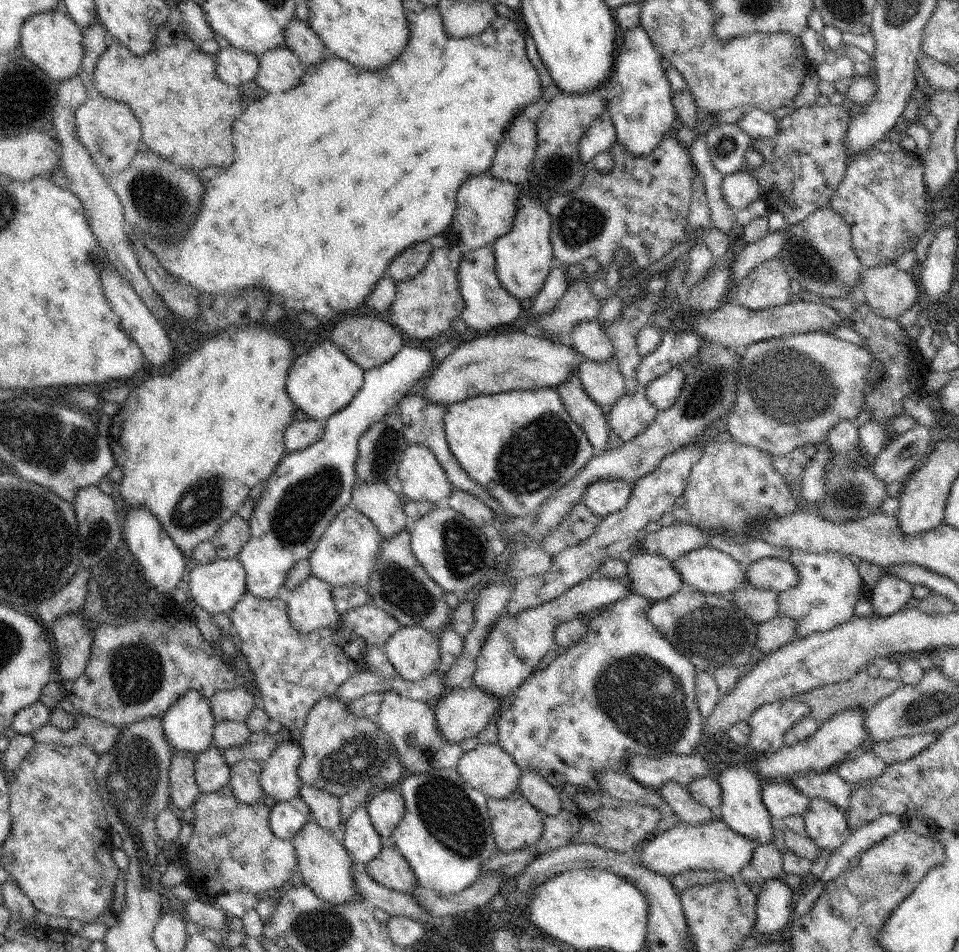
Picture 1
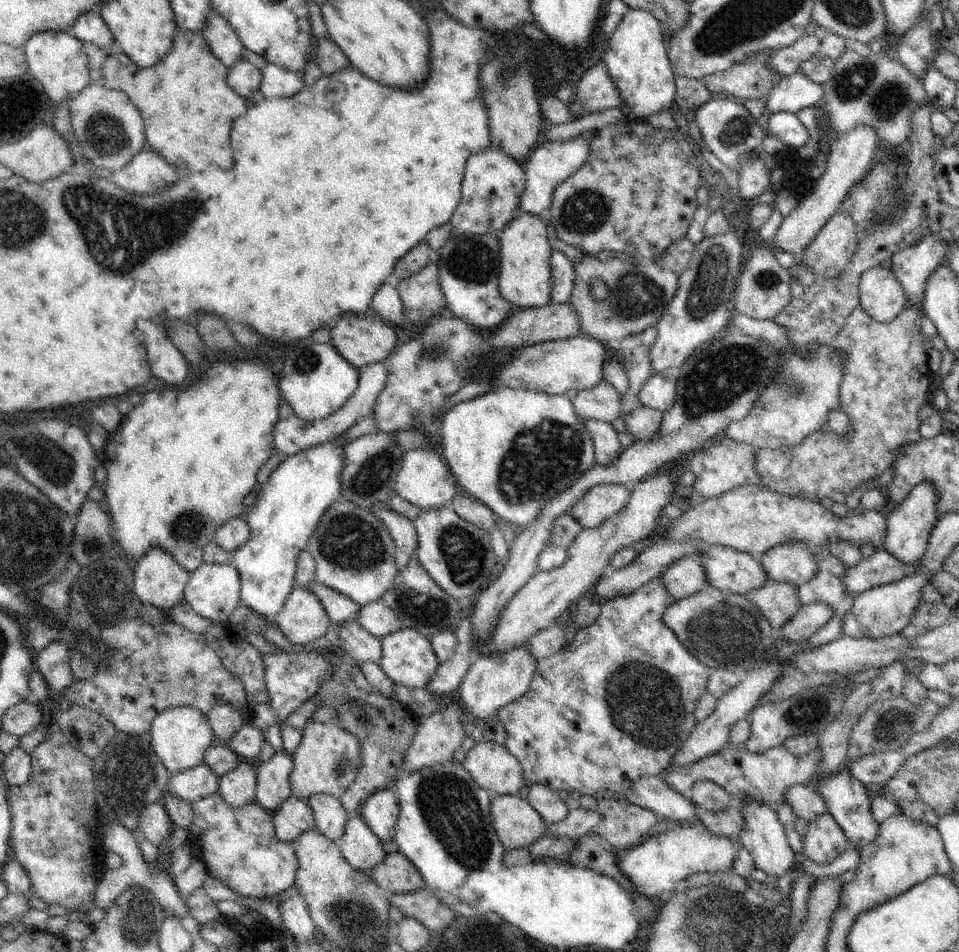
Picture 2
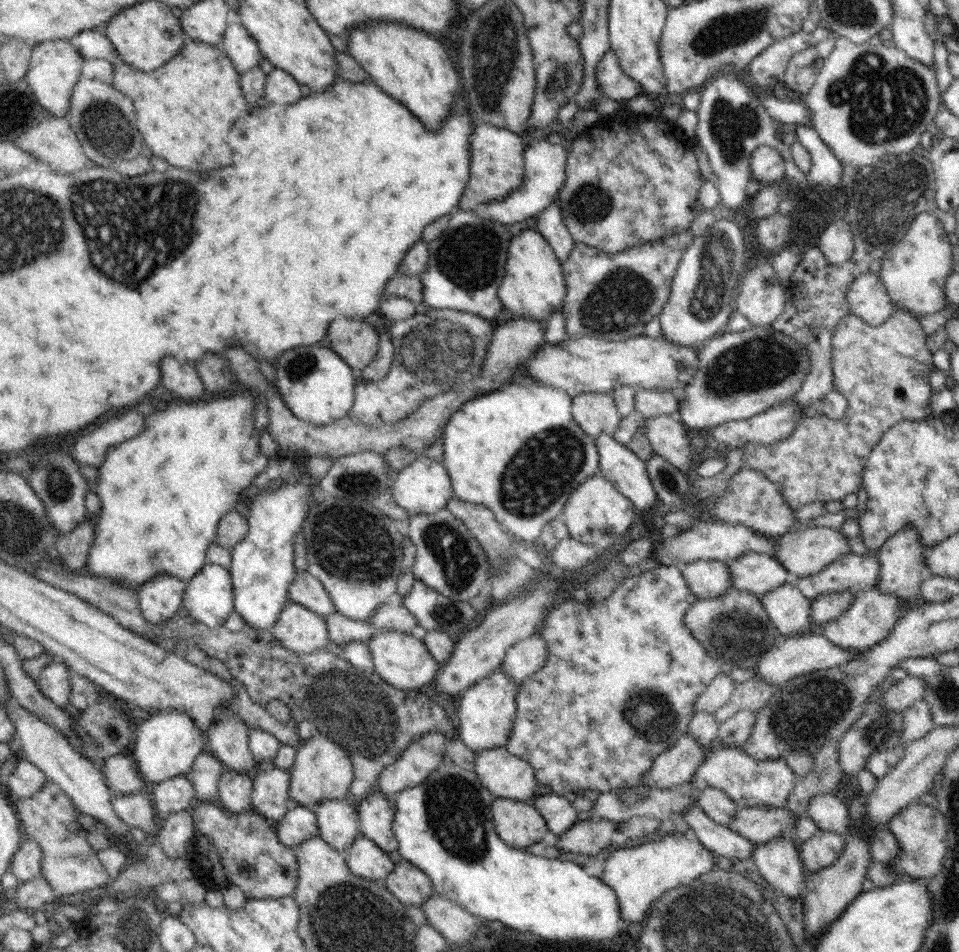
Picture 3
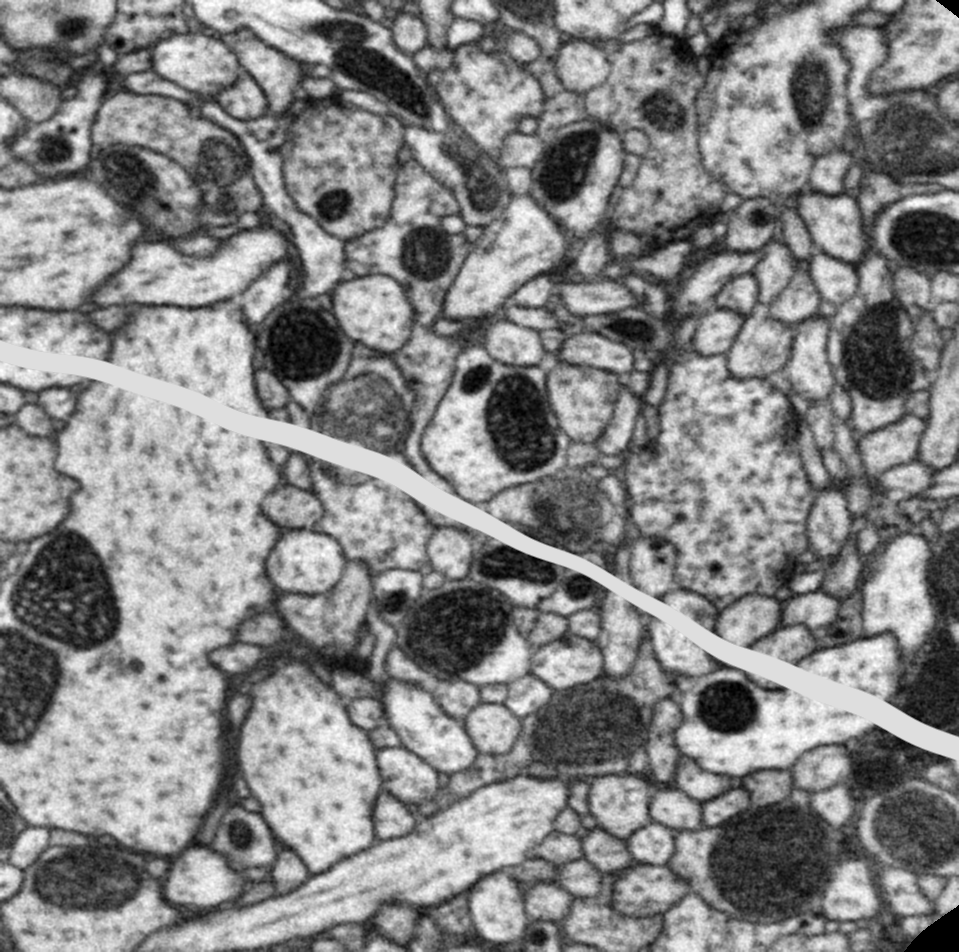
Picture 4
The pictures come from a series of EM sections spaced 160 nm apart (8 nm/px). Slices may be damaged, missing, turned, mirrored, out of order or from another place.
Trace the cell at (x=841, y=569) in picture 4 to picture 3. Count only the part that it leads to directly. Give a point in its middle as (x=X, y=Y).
(x=588, y=838)

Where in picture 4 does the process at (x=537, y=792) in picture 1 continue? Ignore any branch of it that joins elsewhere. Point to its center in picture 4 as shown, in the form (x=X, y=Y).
(x=816, y=610)

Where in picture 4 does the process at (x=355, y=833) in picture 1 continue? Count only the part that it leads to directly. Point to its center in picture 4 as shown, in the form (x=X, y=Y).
(x=715, y=812)

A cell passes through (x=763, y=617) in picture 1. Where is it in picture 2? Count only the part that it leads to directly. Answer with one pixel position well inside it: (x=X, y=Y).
(x=778, y=601)

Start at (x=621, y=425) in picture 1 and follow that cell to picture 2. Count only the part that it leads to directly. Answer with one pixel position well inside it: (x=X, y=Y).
(x=644, y=424)

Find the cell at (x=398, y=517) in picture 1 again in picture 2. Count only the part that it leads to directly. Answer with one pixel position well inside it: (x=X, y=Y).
(x=403, y=530)

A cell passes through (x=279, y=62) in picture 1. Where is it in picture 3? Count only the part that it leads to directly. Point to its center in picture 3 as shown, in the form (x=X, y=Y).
(x=282, y=89)

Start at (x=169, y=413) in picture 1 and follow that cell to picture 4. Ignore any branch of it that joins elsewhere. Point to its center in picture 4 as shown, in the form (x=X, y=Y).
(x=312, y=768)

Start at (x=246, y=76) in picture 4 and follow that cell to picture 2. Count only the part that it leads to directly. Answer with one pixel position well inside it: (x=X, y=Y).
(x=597, y=92)

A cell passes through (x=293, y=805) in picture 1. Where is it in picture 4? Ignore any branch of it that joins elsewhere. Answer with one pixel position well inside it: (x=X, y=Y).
(x=653, y=843)

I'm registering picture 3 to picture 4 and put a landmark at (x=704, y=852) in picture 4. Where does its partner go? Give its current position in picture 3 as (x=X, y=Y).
(x=330, y=882)

